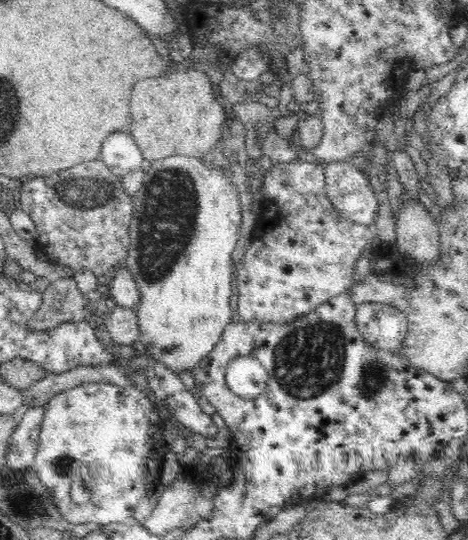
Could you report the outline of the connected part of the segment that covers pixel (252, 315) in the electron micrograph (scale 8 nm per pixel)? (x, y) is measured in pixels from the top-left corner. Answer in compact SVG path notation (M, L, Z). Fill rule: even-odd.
M293 160L274 163L262 176L264 203L256 221L251 244L235 269L235 288L239 290L234 308L242 321L285 324L315 311L333 297L354 285L355 269L363 255L371 249L376 234L373 226L356 224L343 219L326 194L324 169L314 160Z

